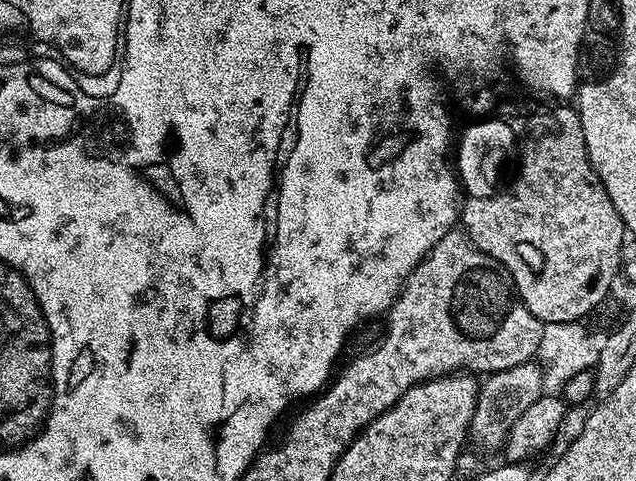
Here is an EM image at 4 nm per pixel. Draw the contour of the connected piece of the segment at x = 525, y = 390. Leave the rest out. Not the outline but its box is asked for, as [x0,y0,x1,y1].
[469,362,544,450]

